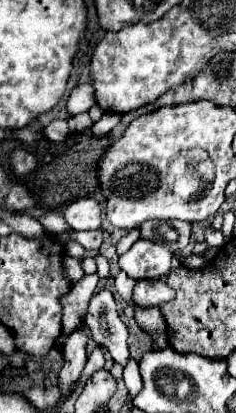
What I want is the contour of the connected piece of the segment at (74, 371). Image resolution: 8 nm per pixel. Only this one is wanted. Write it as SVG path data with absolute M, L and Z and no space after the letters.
M77 327L69 339L65 341L65 349L63 349L63 357L65 357L65 365L59 371L59 385L67 391L71 387L71 383L75 383L85 367L87 361L87 333L83 327Z

